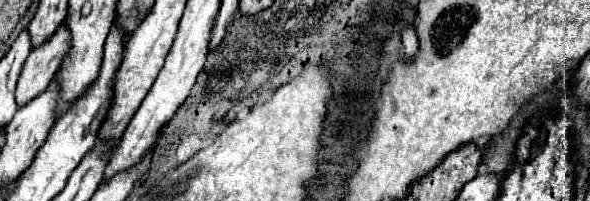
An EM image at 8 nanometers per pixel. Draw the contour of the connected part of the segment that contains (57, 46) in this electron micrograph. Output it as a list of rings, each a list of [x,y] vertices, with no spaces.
[[[64,21],[56,29],[56,33],[48,41],[44,41],[40,49],[32,49],[32,53],[24,63],[24,69],[20,73],[18,87],[16,87],[16,103],[20,107],[46,89],[46,85],[50,83],[50,79],[54,77],[62,59],[68,53],[70,41],[72,39],[68,33],[68,25]]]

